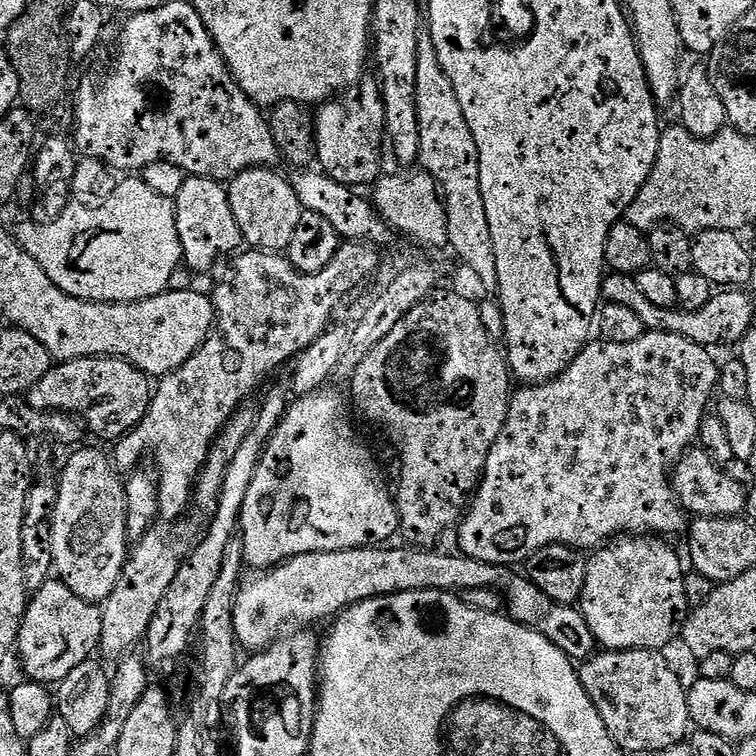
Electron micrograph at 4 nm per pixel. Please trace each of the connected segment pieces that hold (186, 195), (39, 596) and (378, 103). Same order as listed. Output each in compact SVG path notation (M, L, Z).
M189 176L174 203L180 250L185 265L189 264L196 272L208 272L223 256L231 257L241 251L244 235L238 230L238 222L234 222L228 189L221 181Z
M49 578L35 589L24 612L18 639L18 656L25 677L37 684L56 686L68 677L74 666L93 659L102 634L100 613L101 609L93 601L78 598L78 594L74 594L74 590L70 590L59 579Z
M361 79L358 87L347 94L324 101L314 112L319 167L334 182L353 190L363 189L363 184L375 185L382 175L380 143L386 140L384 97L379 83L368 79Z

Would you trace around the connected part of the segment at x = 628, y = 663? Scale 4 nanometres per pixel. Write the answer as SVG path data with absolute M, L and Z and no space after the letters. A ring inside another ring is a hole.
M631 648L625 652L600 650L579 665L580 681L586 694L594 702L606 730L625 753L659 754L662 750L670 750L670 746L685 743L689 735L690 721L686 684L685 681L680 681L679 674L668 665L668 660L664 655L663 651L651 648Z

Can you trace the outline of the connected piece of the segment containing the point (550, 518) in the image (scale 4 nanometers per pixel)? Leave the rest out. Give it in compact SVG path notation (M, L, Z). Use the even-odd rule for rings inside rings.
M645 331L644 336L638 338L638 342L621 344L596 338L576 355L574 362L570 362L568 369L555 380L517 387L508 402L506 426L502 426L502 434L498 434L490 450L484 474L480 478L480 486L470 501L468 511L464 513L464 519L458 525L459 551L482 562L517 566L516 564L523 565L539 548L551 544L566 544L577 550L585 550L584 548L595 550L624 533L655 534L660 538L673 538L672 536L678 535L679 532L681 535L686 528L686 513L680 499L676 497L676 491L672 489L670 473L675 468L677 460L697 443L700 423L713 403L712 391L720 380L720 372L708 352L711 351L705 345L690 342L673 332Z

